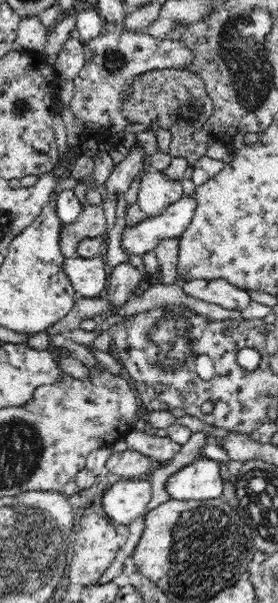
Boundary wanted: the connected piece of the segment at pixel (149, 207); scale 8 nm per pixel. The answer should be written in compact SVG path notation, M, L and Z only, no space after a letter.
M147 170L140 180L137 202L141 205L142 214L149 217L160 215L167 207L181 200L184 196L181 180L167 177L163 171Z

